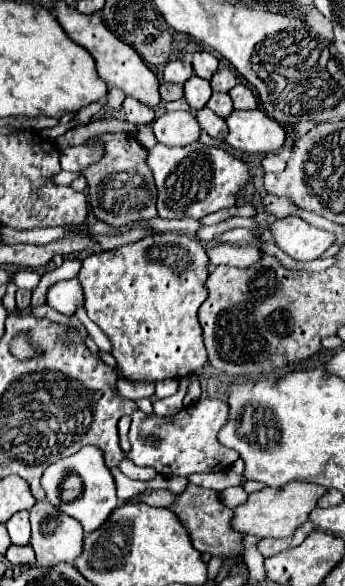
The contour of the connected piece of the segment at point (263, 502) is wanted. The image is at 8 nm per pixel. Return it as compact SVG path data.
M292 482L284 488L262 488L258 492L252 492L248 500L234 508L234 516L230 520L230 526L236 532L252 534L258 538L284 538L292 536L298 526L302 526L308 520L308 512L316 506L318 498L326 490L312 482Z

